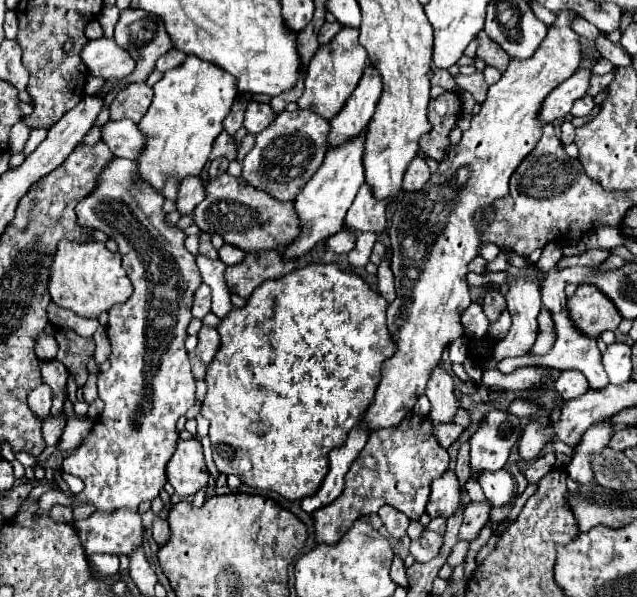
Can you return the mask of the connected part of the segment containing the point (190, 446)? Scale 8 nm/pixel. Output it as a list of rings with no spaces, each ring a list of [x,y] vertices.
[[[179,439],[177,451],[173,451],[173,459],[169,459],[169,467],[165,469],[165,473],[175,493],[183,497],[195,495],[197,489],[209,483],[201,443],[195,439]]]

